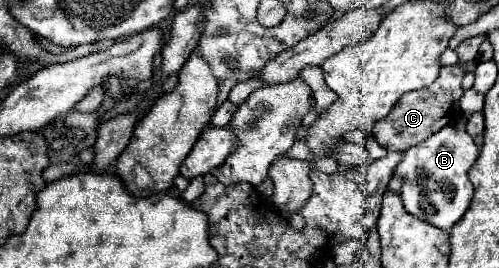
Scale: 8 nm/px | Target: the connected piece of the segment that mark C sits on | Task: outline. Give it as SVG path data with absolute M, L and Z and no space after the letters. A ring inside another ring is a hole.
M459 65L441 67L439 77L427 89L405 93L393 105L393 111L385 119L375 123L375 127L373 127L375 141L381 147L385 147L387 151L401 151L403 153L409 147L413 147L413 145L421 143L423 139L427 139L429 135L437 133L445 125L455 123L459 119L459 99L463 95L463 89L461 89L463 73L465 73L463 67L459 67Z

